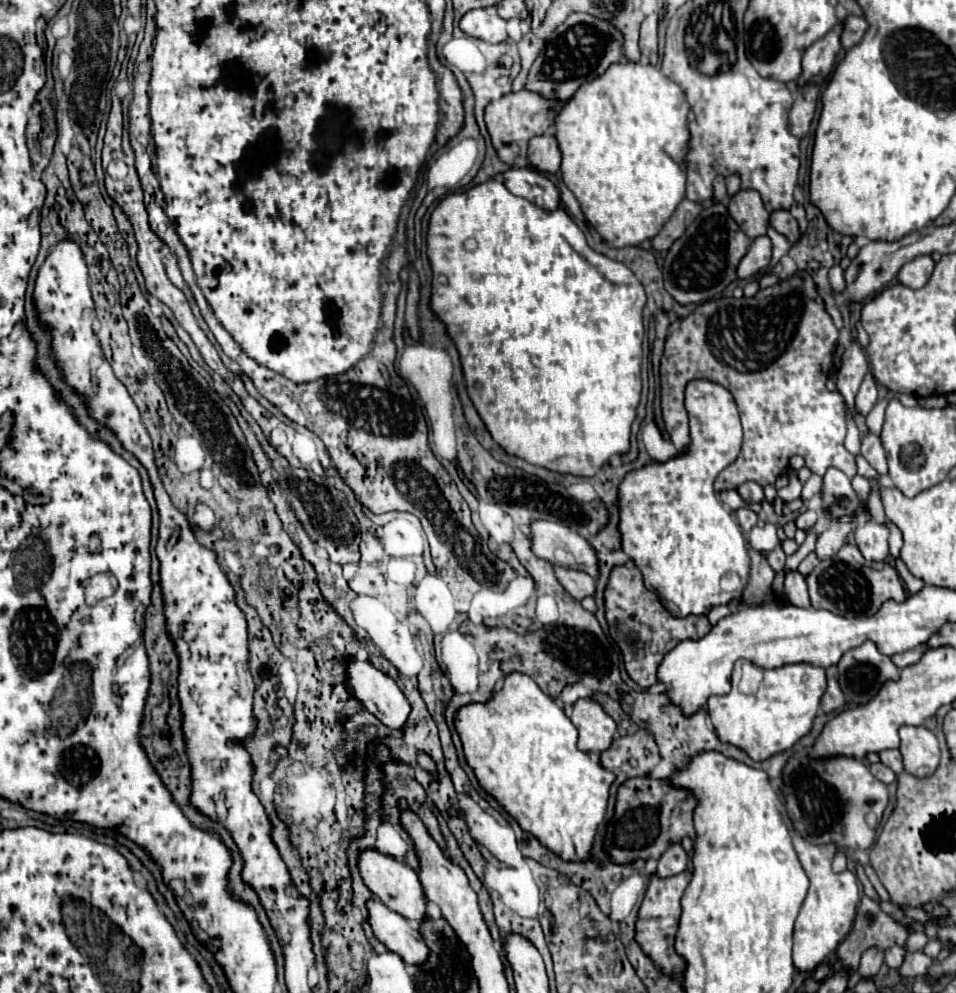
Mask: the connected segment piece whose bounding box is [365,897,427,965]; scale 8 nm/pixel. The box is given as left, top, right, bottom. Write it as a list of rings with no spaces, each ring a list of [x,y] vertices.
[[[371,897],[367,903],[367,921],[375,937],[393,953],[397,953],[405,963],[421,965],[427,959],[427,945],[419,937],[417,925],[403,915],[385,907],[377,897]]]

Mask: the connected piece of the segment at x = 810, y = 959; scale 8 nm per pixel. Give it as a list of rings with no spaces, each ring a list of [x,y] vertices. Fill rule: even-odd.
[[[791,833],[791,839],[795,853],[801,861],[801,867],[811,883],[807,891],[809,895],[803,901],[793,931],[793,965],[797,971],[813,971],[833,949],[837,949],[837,945],[849,933],[855,919],[855,907],[859,901],[859,887],[855,873],[851,871],[843,871],[839,875],[833,873],[831,861],[835,855],[835,845],[811,845],[795,833]],[[819,893],[821,897],[817,897]]]

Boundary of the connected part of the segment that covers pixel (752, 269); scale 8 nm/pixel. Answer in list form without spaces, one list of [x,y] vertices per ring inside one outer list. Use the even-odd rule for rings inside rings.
[[[757,237],[753,239],[749,251],[745,253],[745,257],[741,259],[739,267],[737,267],[737,277],[739,279],[749,279],[751,275],[755,275],[759,269],[767,267],[771,261],[771,241],[769,237]]]

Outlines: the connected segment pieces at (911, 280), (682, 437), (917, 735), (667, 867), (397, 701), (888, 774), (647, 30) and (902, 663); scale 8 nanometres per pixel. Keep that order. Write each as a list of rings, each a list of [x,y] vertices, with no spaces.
[[[921,255],[921,257],[915,257],[913,261],[905,263],[899,273],[897,273],[897,279],[901,285],[909,287],[909,289],[921,289],[929,277],[933,273],[933,259],[929,255]]]
[[[797,271],[793,277],[783,279],[751,299],[721,297],[697,305],[695,311],[685,317],[677,331],[667,337],[665,351],[661,357],[661,413],[665,429],[677,447],[677,451],[687,449],[689,445],[689,419],[683,405],[685,385],[691,379],[707,379],[727,387],[739,407],[743,423],[743,447],[733,465],[719,473],[715,481],[717,493],[725,489],[737,489],[741,483],[755,481],[765,487],[775,483],[775,479],[787,471],[789,459],[801,455],[805,467],[811,473],[823,475],[829,467],[841,469],[849,479],[855,477],[857,465],[855,457],[845,449],[845,401],[837,391],[827,391],[825,381],[833,367],[833,351],[837,345],[837,327],[833,325],[831,315],[825,311],[825,303],[817,293],[817,287],[807,271]]]
[[[901,727],[901,757],[905,771],[915,777],[929,777],[939,765],[939,743],[925,727]]]
[[[671,845],[659,859],[657,877],[665,879],[665,877],[671,877],[671,875],[677,875],[685,867],[687,867],[687,853],[683,851],[681,845]]]
[[[355,657],[347,659],[347,677],[345,677],[345,687],[347,691],[369,711],[373,713],[381,723],[385,723],[389,729],[397,729],[401,731],[405,721],[407,721],[407,715],[411,713],[411,705],[409,701],[403,697],[401,689],[395,685],[395,681],[385,675],[383,671],[379,671],[377,667],[373,667],[371,663],[367,661],[357,661]]]
[[[873,763],[873,765],[869,765],[869,769],[871,769],[871,773],[873,773],[879,781],[883,781],[885,785],[889,785],[889,783],[893,783],[893,781],[897,779],[897,775],[895,775],[891,769],[887,769],[883,763]]]
[[[651,13],[645,17],[645,21],[641,23],[641,37],[639,37],[639,49],[643,53],[643,57],[649,59],[651,65],[657,65],[657,23],[659,23],[659,15]]]
[[[919,645],[919,647],[915,647],[915,649],[911,649],[911,651],[903,651],[903,653],[895,653],[895,655],[891,655],[891,661],[899,667],[899,669],[903,669],[903,667],[907,667],[907,665],[913,665],[913,663],[917,663],[919,659],[921,659],[921,655],[925,653],[925,645]]]

